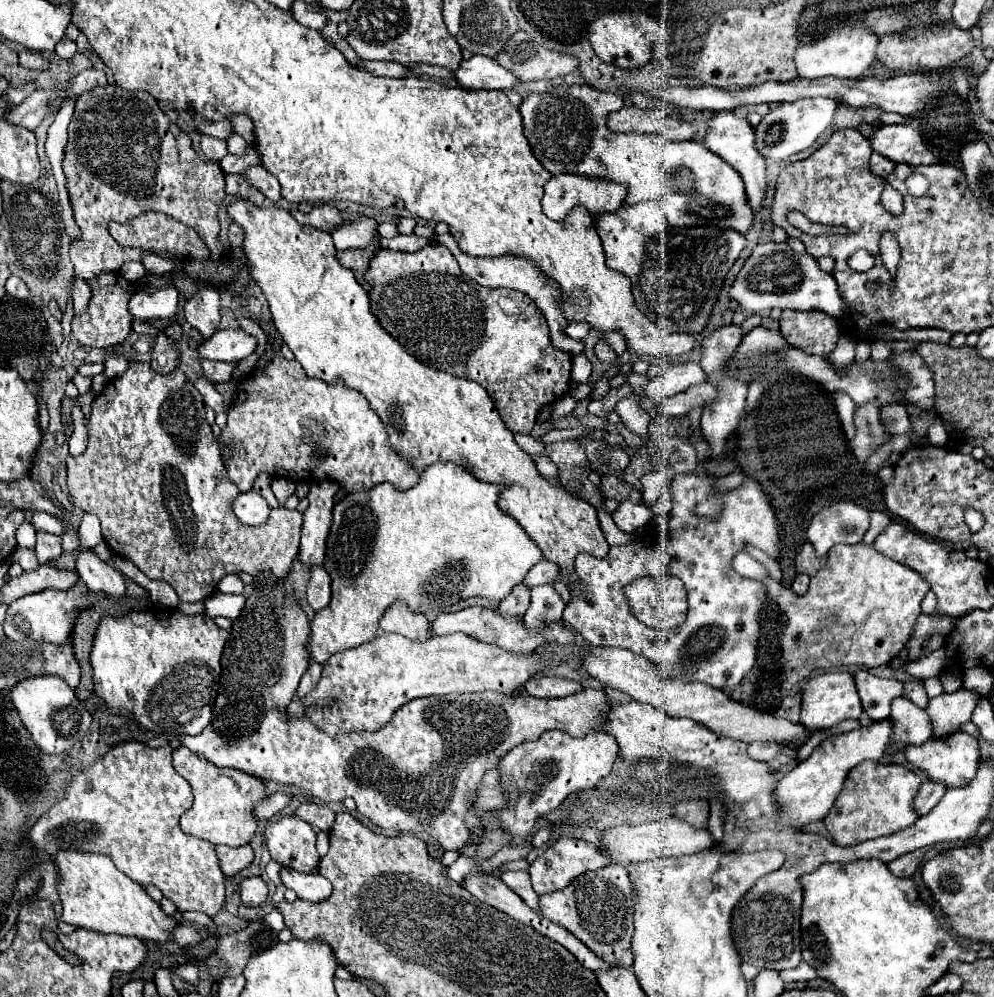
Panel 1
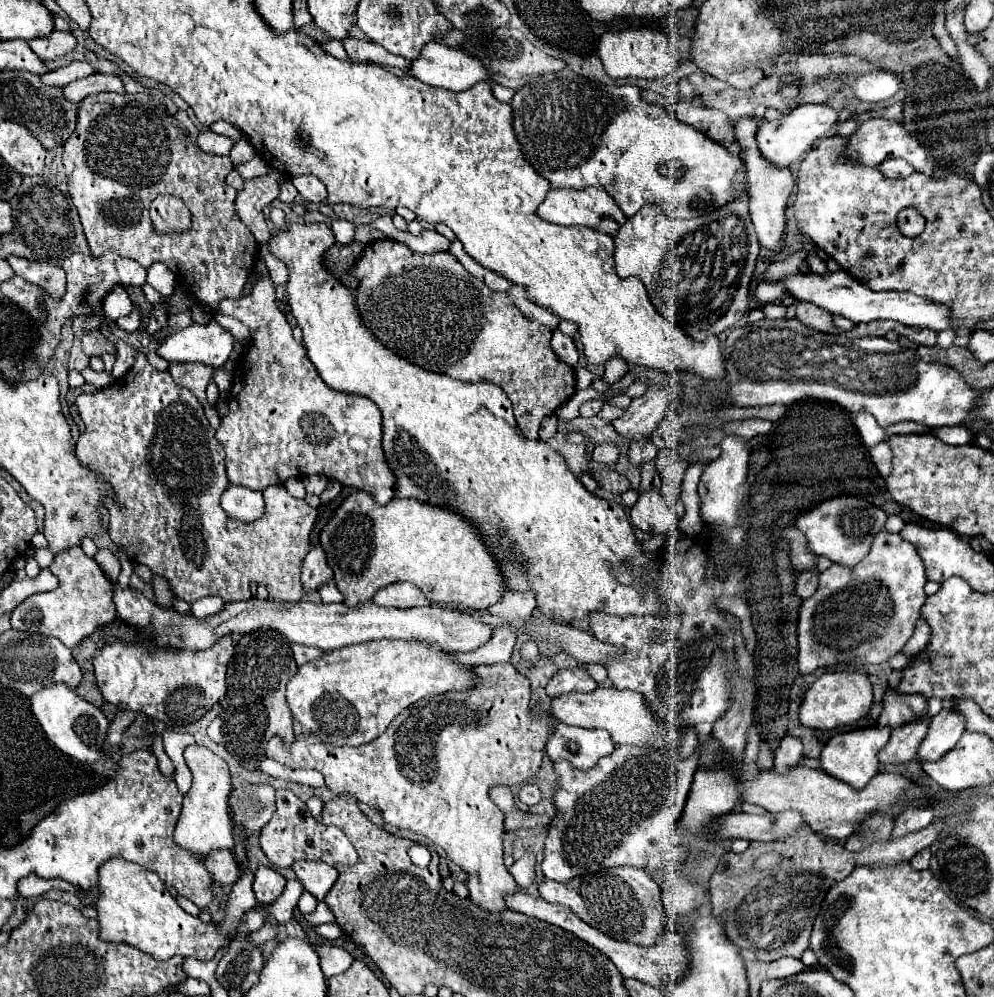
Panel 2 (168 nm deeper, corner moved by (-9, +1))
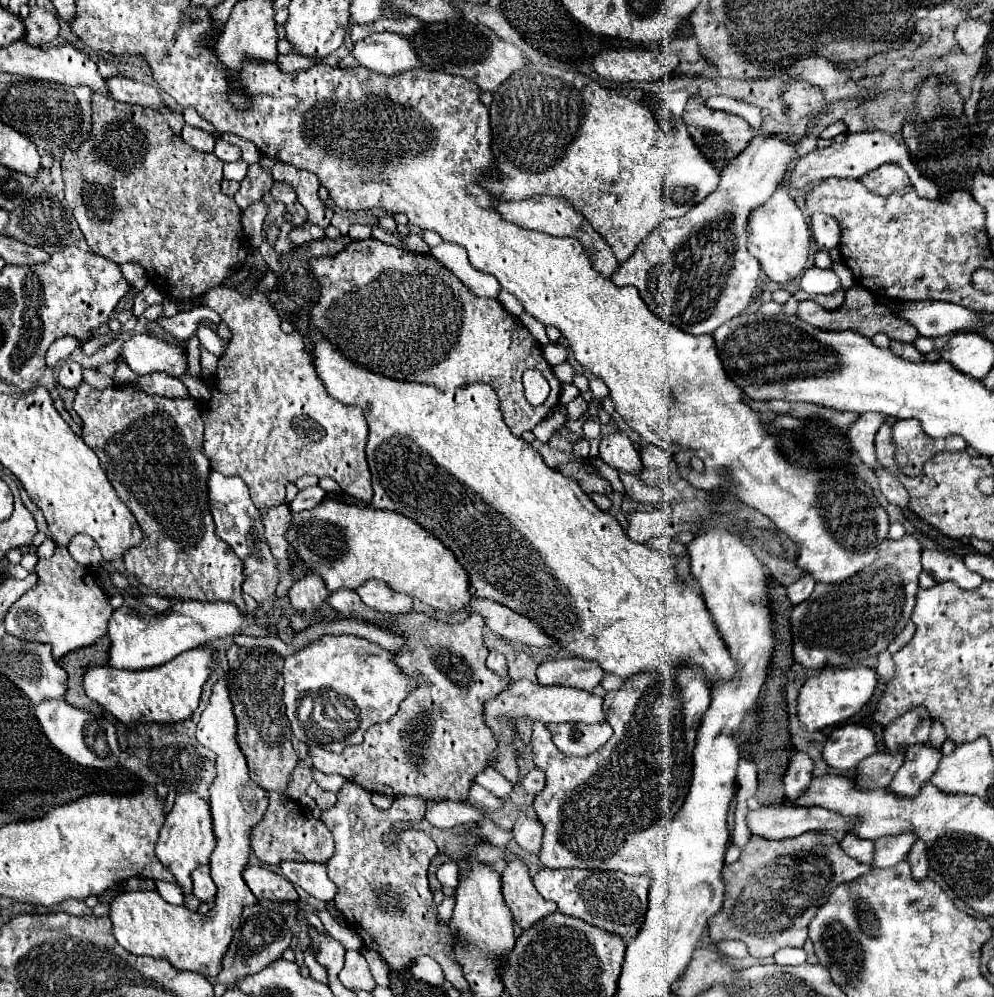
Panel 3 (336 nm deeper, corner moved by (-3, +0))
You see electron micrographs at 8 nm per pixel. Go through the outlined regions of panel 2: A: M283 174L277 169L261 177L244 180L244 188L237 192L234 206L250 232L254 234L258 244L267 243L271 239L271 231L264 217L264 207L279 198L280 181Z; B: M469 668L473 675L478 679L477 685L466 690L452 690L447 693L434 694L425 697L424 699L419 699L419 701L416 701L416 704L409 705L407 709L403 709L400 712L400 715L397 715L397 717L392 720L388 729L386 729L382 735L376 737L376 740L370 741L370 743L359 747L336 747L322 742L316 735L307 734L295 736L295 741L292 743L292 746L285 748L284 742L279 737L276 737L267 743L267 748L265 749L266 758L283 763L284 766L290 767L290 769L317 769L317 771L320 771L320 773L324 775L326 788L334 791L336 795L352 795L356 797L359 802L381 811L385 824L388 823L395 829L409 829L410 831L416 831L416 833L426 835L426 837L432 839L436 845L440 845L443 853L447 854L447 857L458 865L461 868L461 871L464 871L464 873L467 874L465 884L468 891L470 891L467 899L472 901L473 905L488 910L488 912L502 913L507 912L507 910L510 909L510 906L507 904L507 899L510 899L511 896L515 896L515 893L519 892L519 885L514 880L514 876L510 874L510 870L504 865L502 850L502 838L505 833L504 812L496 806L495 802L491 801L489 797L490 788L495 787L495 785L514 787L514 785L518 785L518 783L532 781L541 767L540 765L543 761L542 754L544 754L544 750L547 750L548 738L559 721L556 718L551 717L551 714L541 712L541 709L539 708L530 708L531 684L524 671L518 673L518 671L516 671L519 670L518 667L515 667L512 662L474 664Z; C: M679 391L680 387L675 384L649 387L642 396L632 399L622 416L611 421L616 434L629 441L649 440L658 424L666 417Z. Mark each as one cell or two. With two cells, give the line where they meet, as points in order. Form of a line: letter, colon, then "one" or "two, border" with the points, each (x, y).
A: one
B: one
C: one

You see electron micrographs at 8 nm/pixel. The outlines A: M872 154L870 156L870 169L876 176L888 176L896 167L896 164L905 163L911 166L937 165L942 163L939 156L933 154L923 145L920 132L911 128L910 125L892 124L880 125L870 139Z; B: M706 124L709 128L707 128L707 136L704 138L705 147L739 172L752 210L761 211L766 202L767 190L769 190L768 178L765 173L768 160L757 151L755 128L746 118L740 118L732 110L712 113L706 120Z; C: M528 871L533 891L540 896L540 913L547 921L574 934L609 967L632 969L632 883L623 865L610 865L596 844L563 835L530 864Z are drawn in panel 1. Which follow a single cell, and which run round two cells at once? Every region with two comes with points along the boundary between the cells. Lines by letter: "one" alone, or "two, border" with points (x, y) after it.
A: two, border (872, 151), (878, 151), (896, 163)
B: one
C: two, border (609, 865), (581, 873), (566, 886), (540, 896)

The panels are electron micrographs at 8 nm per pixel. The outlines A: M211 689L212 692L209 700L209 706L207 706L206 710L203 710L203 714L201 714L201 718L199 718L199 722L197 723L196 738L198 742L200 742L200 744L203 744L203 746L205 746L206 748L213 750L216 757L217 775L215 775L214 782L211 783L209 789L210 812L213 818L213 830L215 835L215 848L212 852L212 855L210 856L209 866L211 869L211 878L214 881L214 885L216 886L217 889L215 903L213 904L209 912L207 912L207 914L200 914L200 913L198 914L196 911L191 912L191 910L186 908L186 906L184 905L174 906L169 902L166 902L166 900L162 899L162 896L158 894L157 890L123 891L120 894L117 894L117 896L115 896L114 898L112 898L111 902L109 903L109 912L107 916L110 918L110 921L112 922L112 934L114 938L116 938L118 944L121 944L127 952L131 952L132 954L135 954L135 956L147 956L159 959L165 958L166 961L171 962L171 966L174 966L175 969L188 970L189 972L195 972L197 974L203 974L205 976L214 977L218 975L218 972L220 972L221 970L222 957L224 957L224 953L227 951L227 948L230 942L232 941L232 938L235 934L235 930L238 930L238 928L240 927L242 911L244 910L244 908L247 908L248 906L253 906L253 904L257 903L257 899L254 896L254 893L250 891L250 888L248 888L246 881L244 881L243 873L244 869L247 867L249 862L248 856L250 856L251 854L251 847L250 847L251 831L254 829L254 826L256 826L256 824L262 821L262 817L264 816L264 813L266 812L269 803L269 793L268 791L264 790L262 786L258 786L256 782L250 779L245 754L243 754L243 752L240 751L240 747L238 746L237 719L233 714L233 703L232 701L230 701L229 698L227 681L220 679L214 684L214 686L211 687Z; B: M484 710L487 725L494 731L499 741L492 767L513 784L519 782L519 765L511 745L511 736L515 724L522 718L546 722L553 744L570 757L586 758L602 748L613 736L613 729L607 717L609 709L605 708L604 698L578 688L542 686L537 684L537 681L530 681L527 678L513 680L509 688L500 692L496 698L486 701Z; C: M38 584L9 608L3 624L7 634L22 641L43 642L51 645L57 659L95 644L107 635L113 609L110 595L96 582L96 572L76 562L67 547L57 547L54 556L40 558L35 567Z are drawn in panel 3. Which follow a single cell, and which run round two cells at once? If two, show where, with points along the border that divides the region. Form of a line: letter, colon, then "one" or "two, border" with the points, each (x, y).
A: one
B: two, border (608, 722), (551, 722), (547, 724)
C: one

